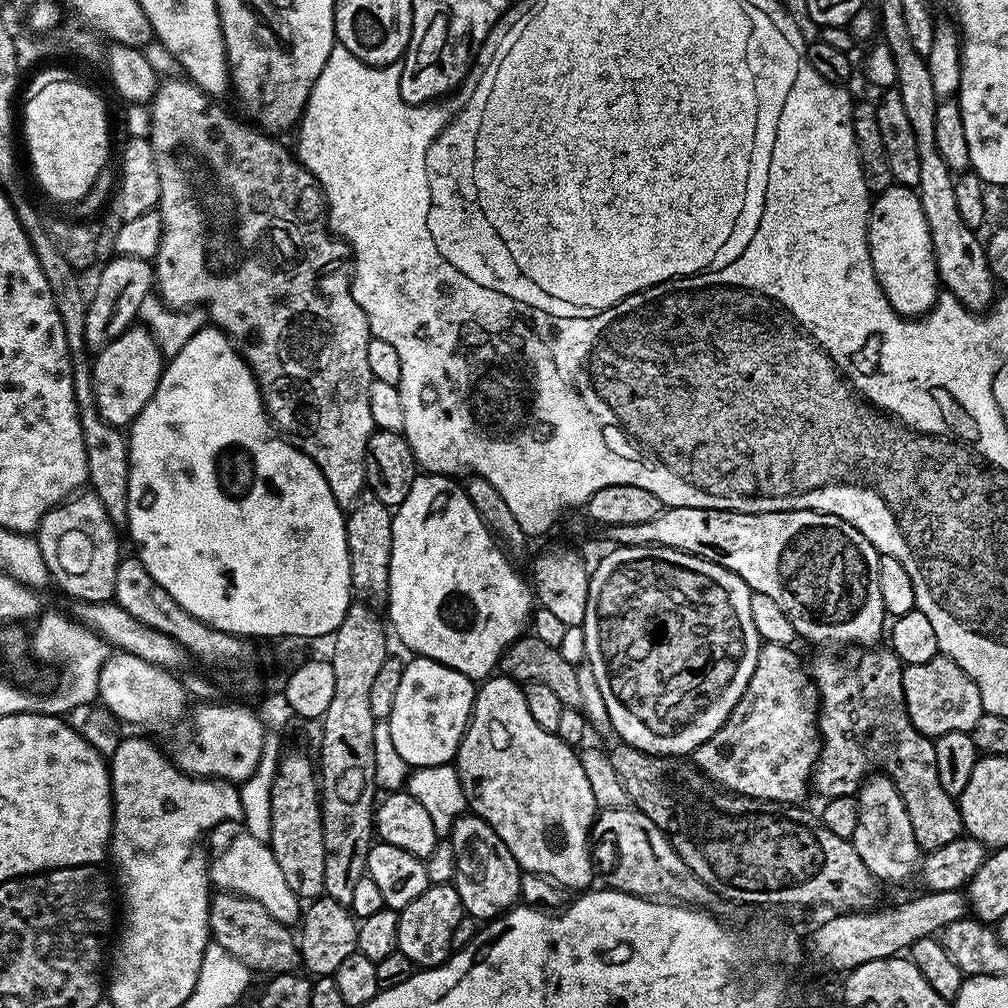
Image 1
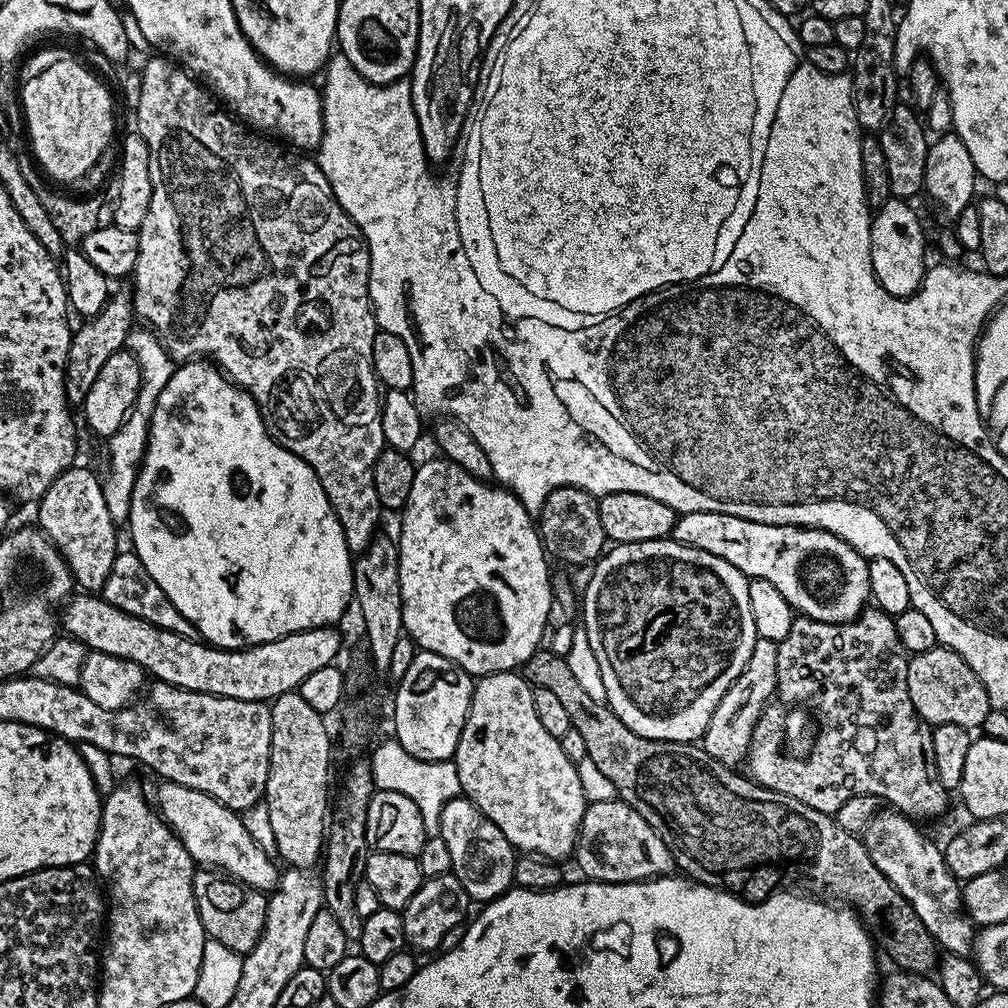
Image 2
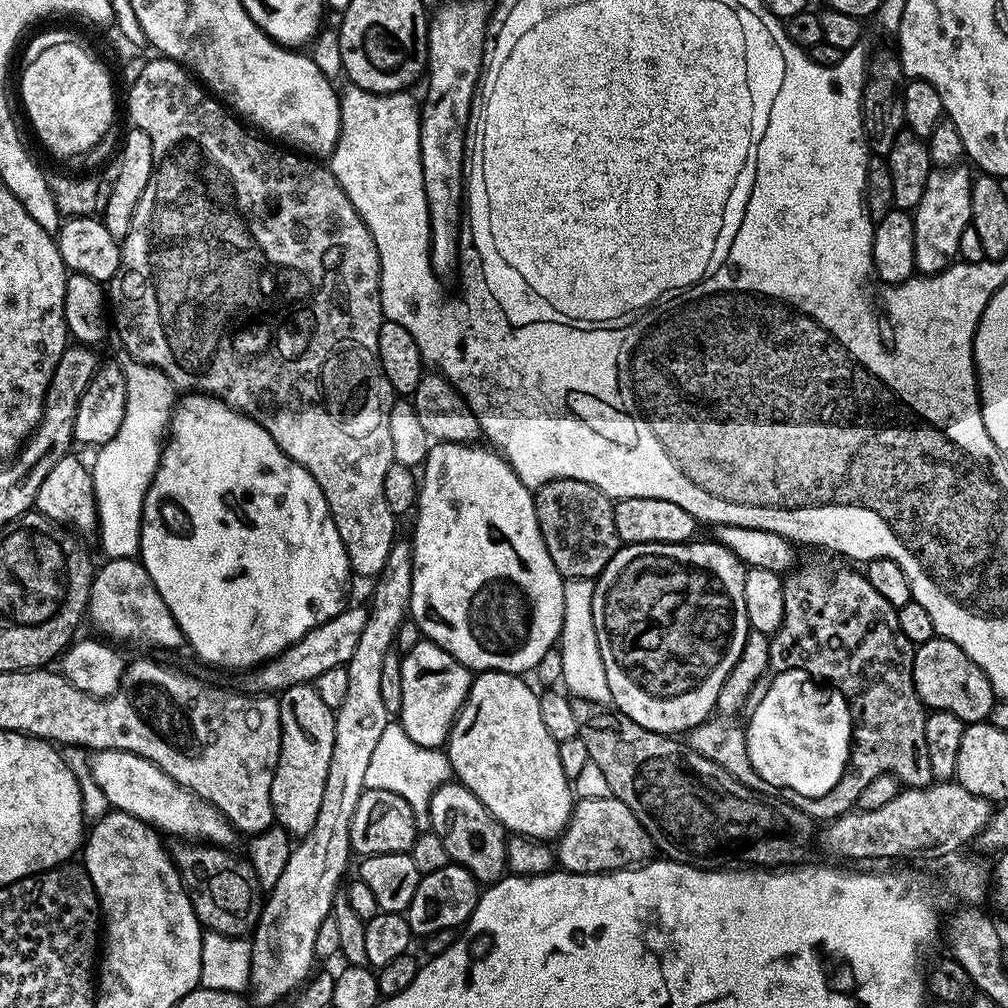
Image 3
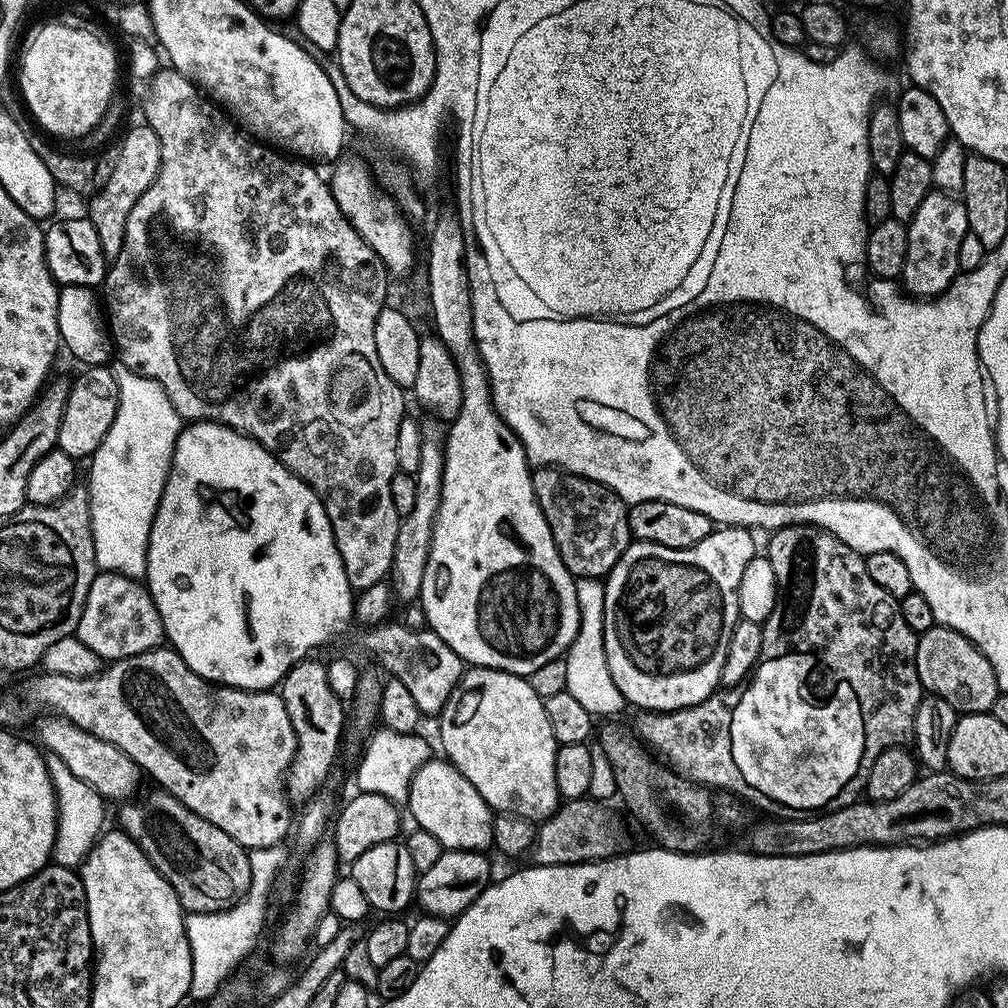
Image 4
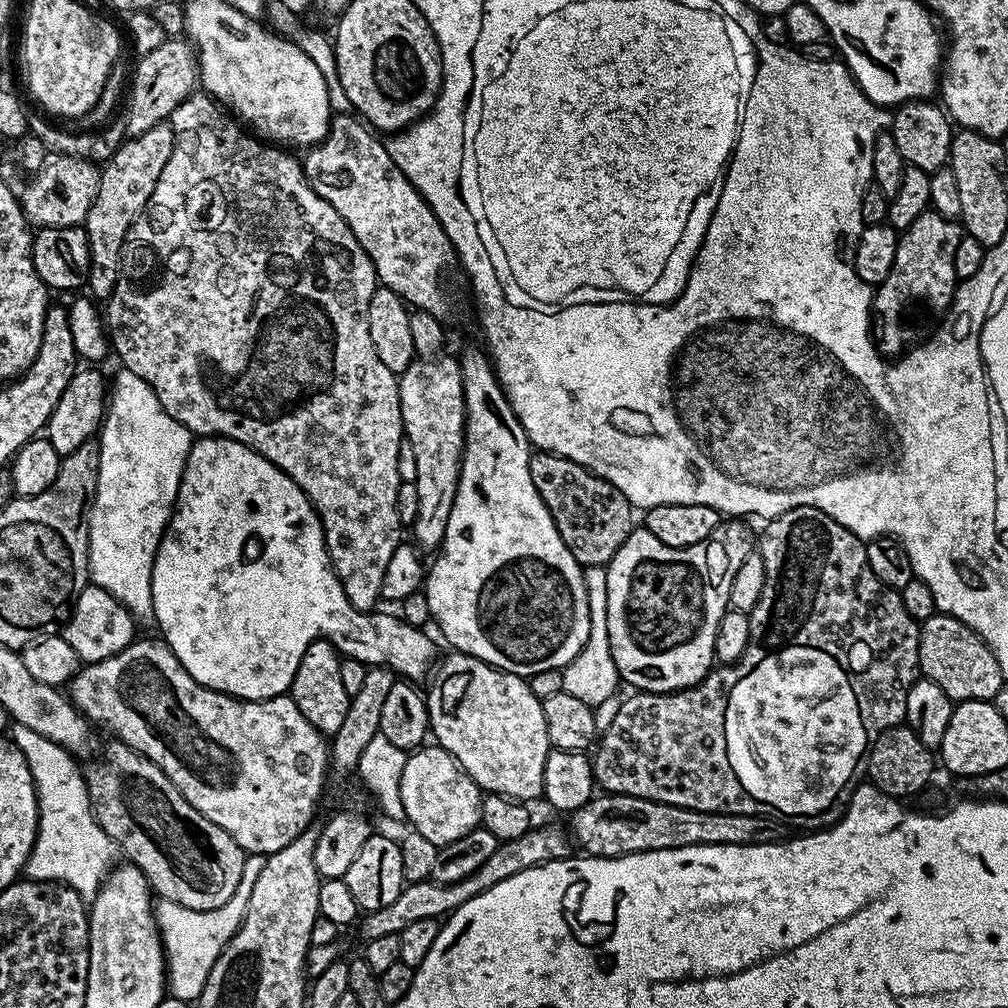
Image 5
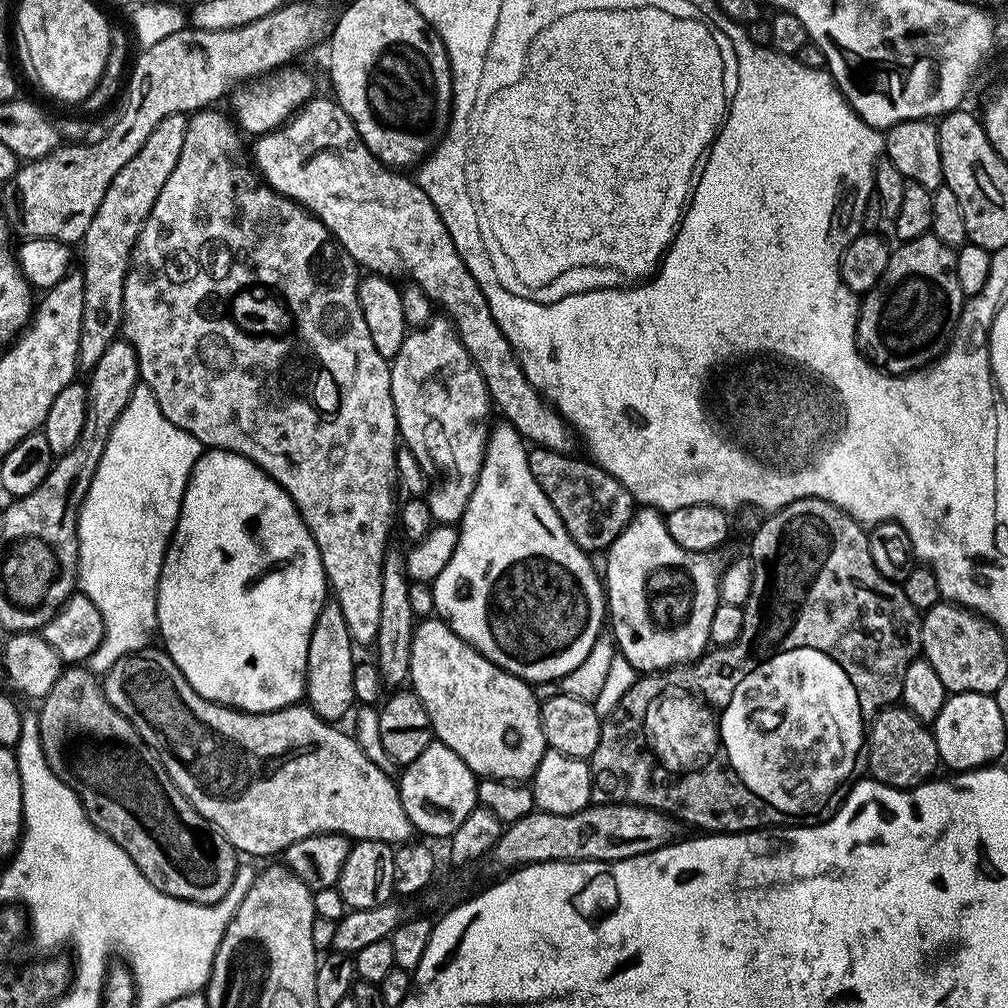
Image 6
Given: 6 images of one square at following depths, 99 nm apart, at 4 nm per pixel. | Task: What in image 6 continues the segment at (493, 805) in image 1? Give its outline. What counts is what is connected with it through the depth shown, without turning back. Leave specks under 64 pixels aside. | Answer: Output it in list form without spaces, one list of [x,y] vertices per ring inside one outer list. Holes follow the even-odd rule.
[[[440,618],[421,619],[412,633],[412,657],[408,671],[411,691],[426,706],[432,731],[439,743],[450,746],[462,762],[477,777],[489,780],[528,782],[542,762],[546,745],[540,721],[541,701],[537,700],[533,685],[527,680],[511,676],[504,668],[491,664],[481,652],[471,648]]]

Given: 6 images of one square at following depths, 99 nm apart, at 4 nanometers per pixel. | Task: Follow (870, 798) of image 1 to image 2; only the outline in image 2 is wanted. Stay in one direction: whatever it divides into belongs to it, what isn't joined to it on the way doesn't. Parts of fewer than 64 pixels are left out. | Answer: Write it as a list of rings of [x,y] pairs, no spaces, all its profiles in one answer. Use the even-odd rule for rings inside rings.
[[[877,811],[862,833],[864,846],[869,851],[870,858],[914,908],[914,913],[918,914],[918,918],[922,920],[939,947],[944,952],[968,956],[972,951],[977,929],[962,910],[962,884],[947,868],[941,845],[927,840],[903,812],[887,811]]]

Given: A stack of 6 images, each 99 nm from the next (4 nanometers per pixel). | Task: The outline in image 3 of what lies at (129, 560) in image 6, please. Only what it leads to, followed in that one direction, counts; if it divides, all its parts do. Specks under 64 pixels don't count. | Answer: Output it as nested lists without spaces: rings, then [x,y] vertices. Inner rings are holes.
[[[129,355],[123,359],[119,365],[126,378],[126,414],[122,414],[118,434],[95,449],[96,461],[90,464],[100,548],[110,560],[135,557],[140,551],[142,506],[146,490],[156,473],[162,445],[170,428],[172,410],[178,399],[177,388],[170,378],[166,378],[166,374],[162,374],[162,370],[138,362]]]

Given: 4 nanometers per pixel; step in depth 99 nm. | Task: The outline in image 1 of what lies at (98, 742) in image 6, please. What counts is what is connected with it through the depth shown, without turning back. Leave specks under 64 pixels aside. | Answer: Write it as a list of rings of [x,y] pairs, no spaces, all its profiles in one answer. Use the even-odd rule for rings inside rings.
[[[217,891],[208,901],[208,931],[222,950],[234,954],[253,973],[296,972],[301,967],[300,950],[293,929],[275,920],[252,898]]]

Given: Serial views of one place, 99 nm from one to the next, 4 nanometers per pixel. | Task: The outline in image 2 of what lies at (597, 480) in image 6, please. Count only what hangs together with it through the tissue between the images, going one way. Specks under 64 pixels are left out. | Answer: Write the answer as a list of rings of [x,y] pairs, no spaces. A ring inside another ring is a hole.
[[[555,488],[549,494],[538,513],[538,531],[545,553],[553,561],[561,560],[567,566],[575,566],[600,559],[606,548],[606,537],[598,514],[599,505],[597,497],[581,488]]]

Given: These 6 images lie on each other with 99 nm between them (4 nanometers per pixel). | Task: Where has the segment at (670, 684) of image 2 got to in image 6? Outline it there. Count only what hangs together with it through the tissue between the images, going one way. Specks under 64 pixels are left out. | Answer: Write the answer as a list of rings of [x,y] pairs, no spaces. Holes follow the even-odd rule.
[[[647,506],[641,507],[633,515],[632,521],[626,526],[626,530],[622,530],[622,534],[612,543],[611,548],[607,549],[607,554],[609,565],[602,575],[606,581],[606,612],[610,617],[610,632],[614,637],[615,647],[618,649],[619,655],[624,656],[625,660],[630,662],[630,666],[636,668],[637,673],[640,674],[663,672],[675,668],[678,664],[690,664],[693,660],[699,660],[709,647],[710,622],[714,618],[714,610],[721,604],[720,573],[722,564],[715,560],[717,557],[710,552],[691,552],[682,546],[678,546],[678,542],[674,542],[674,538],[670,538],[670,530],[665,517],[657,509]]]

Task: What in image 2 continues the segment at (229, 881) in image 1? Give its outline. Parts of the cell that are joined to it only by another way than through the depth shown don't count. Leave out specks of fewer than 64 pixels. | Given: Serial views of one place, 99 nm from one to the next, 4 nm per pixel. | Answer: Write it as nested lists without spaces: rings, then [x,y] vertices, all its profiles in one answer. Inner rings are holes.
[[[160,780],[157,783],[156,788],[156,800],[154,796],[154,804],[158,809],[160,817],[163,818],[164,821],[168,823],[168,827],[172,829],[173,832],[176,833],[176,836],[182,842],[182,846],[186,846],[186,850],[192,856],[193,861],[197,865],[207,866],[212,870],[219,870],[229,876],[234,880],[241,880],[246,886],[250,886],[251,888],[257,888],[259,892],[268,894],[271,893],[272,889],[276,887],[276,883],[280,881],[282,872],[281,869],[276,869],[277,861],[273,859],[273,857],[266,850],[262,850],[262,846],[258,846],[258,842],[254,842],[254,838],[250,838],[250,830],[246,830],[246,826],[244,825],[244,818],[241,813],[235,812],[232,808],[227,808],[222,802],[218,802],[213,798],[210,794],[202,794],[202,790],[190,790],[190,786],[182,786],[181,784],[175,784],[174,782],[170,782],[169,780]]]

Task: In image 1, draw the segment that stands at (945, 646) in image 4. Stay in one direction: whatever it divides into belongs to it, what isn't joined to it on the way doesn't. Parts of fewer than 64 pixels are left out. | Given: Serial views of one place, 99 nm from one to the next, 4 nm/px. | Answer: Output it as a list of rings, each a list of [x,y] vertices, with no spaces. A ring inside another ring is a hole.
[[[943,654],[930,658],[930,662],[907,665],[902,674],[902,690],[910,722],[914,722],[924,736],[935,738],[951,732],[971,733],[974,722],[985,713],[982,694],[976,683],[965,674],[962,666],[958,666],[958,662]]]

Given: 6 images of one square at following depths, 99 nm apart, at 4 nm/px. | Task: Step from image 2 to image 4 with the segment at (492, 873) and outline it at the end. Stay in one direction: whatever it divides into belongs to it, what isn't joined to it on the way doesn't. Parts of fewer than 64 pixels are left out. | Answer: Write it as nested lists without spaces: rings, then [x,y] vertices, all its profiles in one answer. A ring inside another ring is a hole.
[[[431,758],[409,783],[406,810],[417,819],[417,826],[434,834],[444,849],[474,850],[487,853],[492,848],[494,813],[470,782],[447,759]]]

